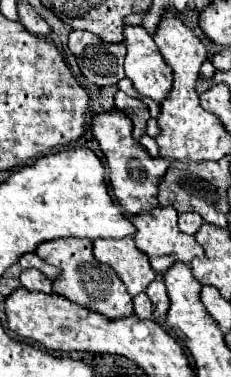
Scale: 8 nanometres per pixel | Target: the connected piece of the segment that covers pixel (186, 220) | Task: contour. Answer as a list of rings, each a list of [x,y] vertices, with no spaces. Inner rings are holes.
[[[180,213],[178,225],[180,225],[180,231],[194,235],[198,231],[198,227],[202,225],[202,219],[198,217],[198,213]]]

